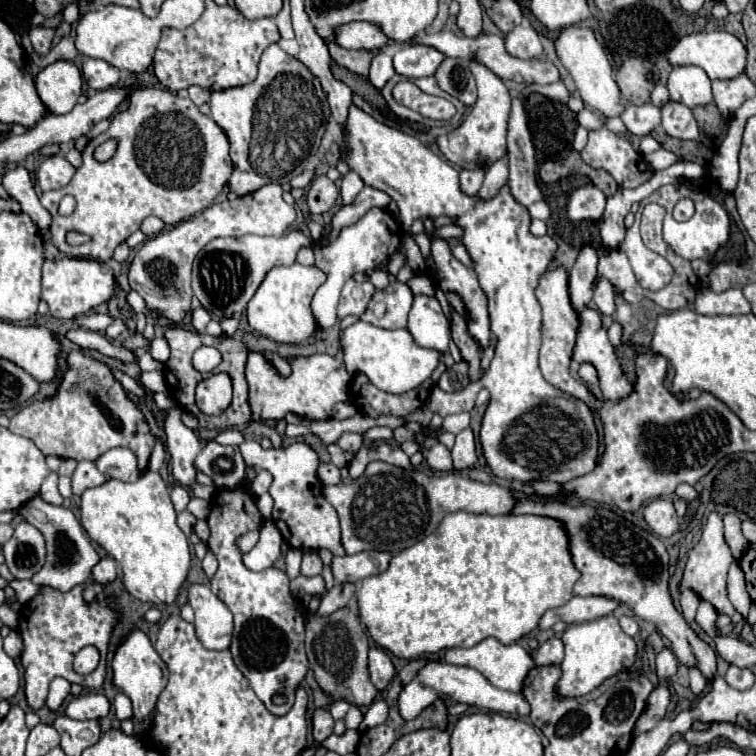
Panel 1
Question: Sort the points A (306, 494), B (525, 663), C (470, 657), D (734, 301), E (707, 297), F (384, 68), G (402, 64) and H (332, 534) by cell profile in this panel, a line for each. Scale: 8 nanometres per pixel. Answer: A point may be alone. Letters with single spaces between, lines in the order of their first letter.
A H
B C
D E
F
G

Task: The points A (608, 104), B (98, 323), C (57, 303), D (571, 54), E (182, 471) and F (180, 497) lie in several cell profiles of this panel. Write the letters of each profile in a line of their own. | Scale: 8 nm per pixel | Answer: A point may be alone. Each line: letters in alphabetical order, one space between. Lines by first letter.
A D
B
C
E
F

